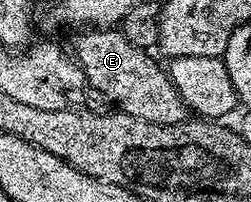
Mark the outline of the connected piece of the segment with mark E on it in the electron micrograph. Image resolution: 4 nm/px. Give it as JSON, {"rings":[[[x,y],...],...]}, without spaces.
{"rings":[[[114,27],[82,31],[77,37],[76,60],[95,94],[103,98],[118,97],[119,103],[122,104],[119,105],[121,112],[136,119],[144,119],[144,123],[178,125],[187,120],[188,108],[185,99],[174,86],[169,72],[163,66],[161,69],[150,58],[151,54],[147,50],[136,47]]]}

